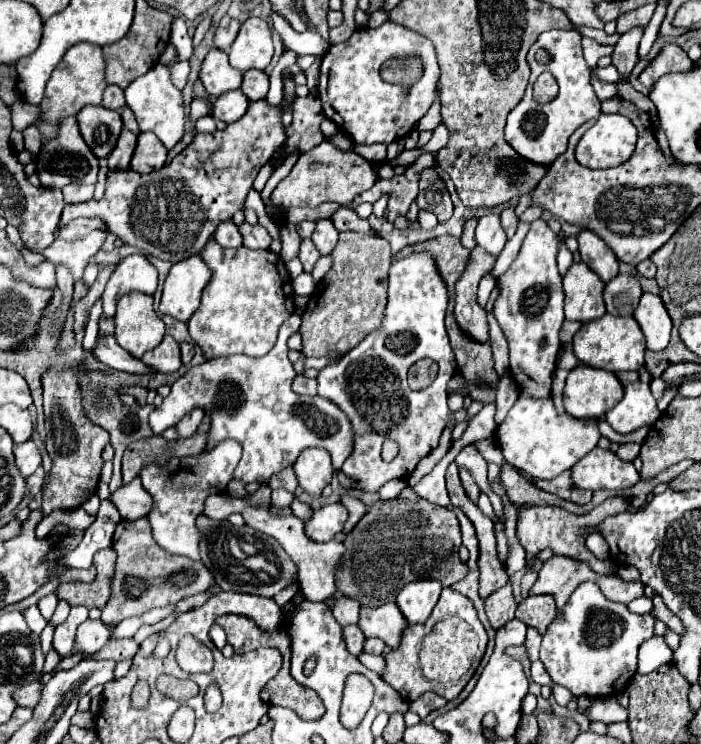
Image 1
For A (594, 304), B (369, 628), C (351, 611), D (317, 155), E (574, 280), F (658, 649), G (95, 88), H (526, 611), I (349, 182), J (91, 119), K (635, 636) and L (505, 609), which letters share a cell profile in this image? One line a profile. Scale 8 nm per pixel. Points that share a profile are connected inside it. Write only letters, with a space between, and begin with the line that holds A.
A E
B
C
D I
F
G
H
J
K
L

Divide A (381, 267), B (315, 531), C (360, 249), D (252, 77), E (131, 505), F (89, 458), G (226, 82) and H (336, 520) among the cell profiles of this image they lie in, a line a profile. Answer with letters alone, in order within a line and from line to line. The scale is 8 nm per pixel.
A C
B H
D
E
F
G

